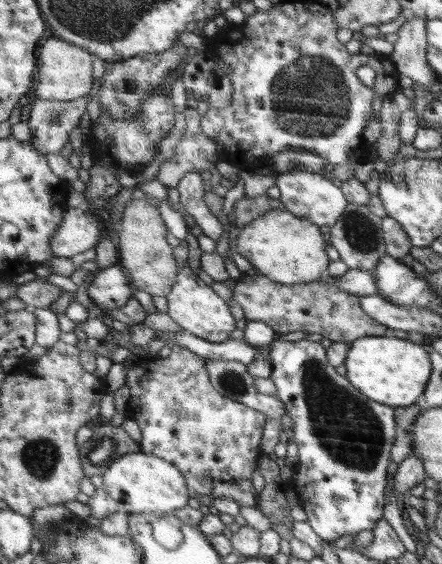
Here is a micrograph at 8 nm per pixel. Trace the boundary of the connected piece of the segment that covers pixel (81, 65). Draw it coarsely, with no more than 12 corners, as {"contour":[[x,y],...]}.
{"contour":[[47,37],[33,97],[71,101],[93,88],[91,53]]}

